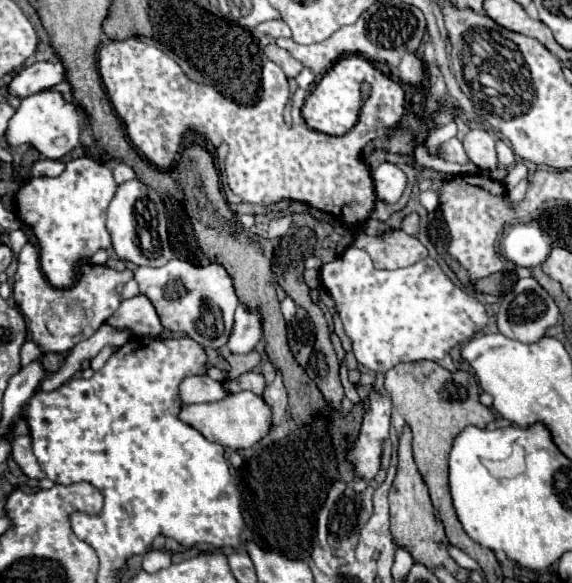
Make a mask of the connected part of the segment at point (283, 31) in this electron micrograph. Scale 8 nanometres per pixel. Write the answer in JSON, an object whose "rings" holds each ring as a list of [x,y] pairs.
{"rings":[[[266,21],[266,23],[262,23],[260,27],[258,27],[262,33],[266,33],[266,35],[270,35],[270,37],[274,37],[274,39],[278,39],[278,37],[290,37],[292,35],[292,31],[288,29],[288,25],[284,25],[284,21]]]}

